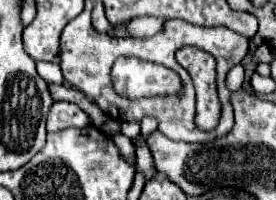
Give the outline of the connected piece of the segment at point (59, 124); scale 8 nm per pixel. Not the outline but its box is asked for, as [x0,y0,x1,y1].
[46,102,90,132]

